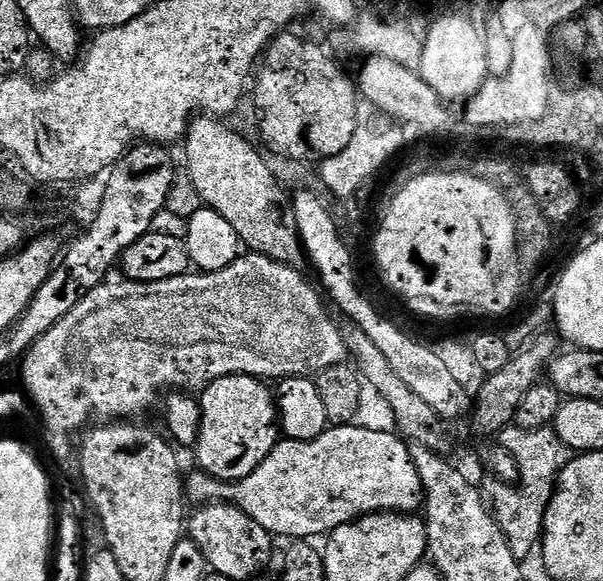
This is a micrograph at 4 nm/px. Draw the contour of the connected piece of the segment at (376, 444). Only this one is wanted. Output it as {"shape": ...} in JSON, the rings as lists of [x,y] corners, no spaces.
{"shape":[[[334,425],[312,441],[283,438],[255,471],[234,482],[213,479],[211,475],[195,470],[194,476],[185,480],[184,494],[194,505],[235,503],[256,521],[256,525],[264,525],[271,535],[283,535],[289,541],[310,541],[313,535],[325,536],[363,515],[417,512],[423,506],[424,496],[420,473],[416,473],[409,446],[393,430],[373,431],[370,427],[358,426]]]}

